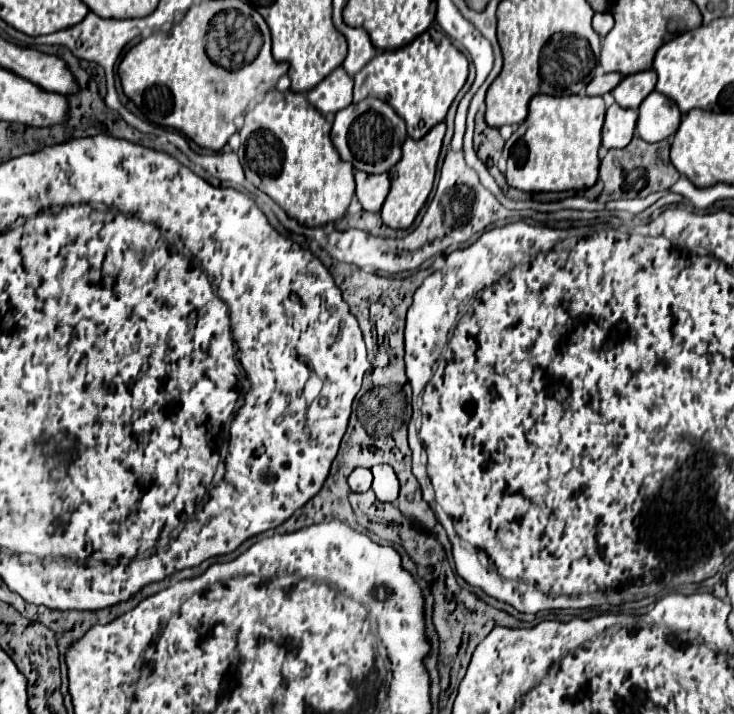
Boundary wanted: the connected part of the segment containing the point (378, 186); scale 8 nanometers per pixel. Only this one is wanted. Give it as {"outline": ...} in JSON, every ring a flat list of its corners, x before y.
{"outline":[[363,171,355,173,357,183,357,199,365,211,381,211,381,205,389,193,389,175,369,175]]}

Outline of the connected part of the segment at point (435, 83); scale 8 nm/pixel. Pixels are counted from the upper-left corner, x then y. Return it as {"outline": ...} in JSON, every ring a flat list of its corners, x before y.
{"outline":[[429,27,413,43,375,55,355,75,353,101,361,101,365,97,387,101,407,123,409,137,421,139,431,131,431,127,445,119,453,99,467,81,467,73,469,61,465,55,447,39,443,31]]}

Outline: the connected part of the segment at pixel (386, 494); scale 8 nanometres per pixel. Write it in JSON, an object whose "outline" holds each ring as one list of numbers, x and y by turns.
{"outline":[[375,465,373,471,373,491,379,501,395,501,399,495,399,479,391,465]]}

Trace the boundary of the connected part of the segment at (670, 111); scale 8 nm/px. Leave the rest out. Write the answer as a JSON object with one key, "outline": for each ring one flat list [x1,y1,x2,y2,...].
{"outline":[[653,91,639,107,637,133,643,141,657,143,675,135,679,123,681,123,679,107,675,107,675,103,671,103,671,99,667,99,665,95]]}

